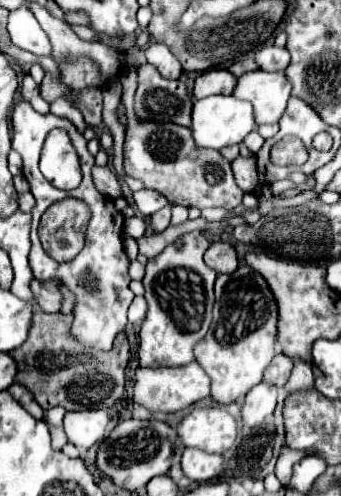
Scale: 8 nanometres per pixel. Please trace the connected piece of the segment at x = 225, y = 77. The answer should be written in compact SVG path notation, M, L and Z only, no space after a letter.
M212 68L196 78L194 98L206 98L212 94L232 94L238 78L226 68Z

